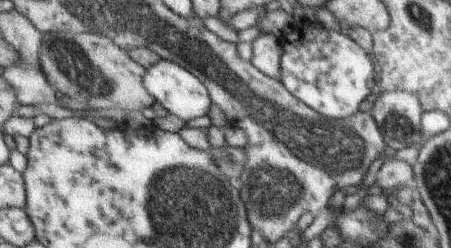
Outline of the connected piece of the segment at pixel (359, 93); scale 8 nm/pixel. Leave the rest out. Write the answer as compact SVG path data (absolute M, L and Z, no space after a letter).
M308 25L306 29L308 35L302 33L302 29L296 29L290 41L287 39L282 43L280 77L277 79L290 95L325 118L346 119L356 115L377 80L372 56L340 31L320 25Z

